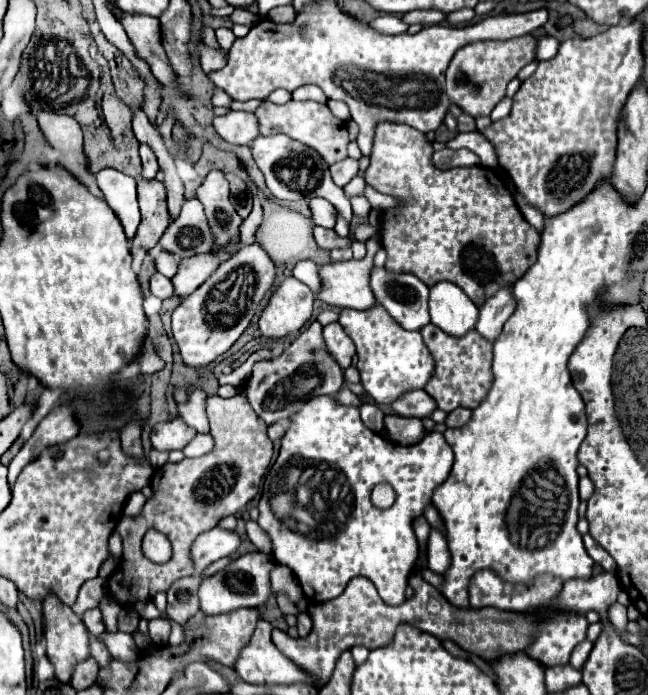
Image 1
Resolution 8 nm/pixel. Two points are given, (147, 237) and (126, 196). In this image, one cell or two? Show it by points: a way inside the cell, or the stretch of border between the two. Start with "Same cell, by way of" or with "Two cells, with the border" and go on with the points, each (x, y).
Two cells, with the border (131, 241), (133, 237), (136, 235), (138, 226), (141, 222), (141, 212), (139, 209), (139, 202), (137, 199), (137, 179)

